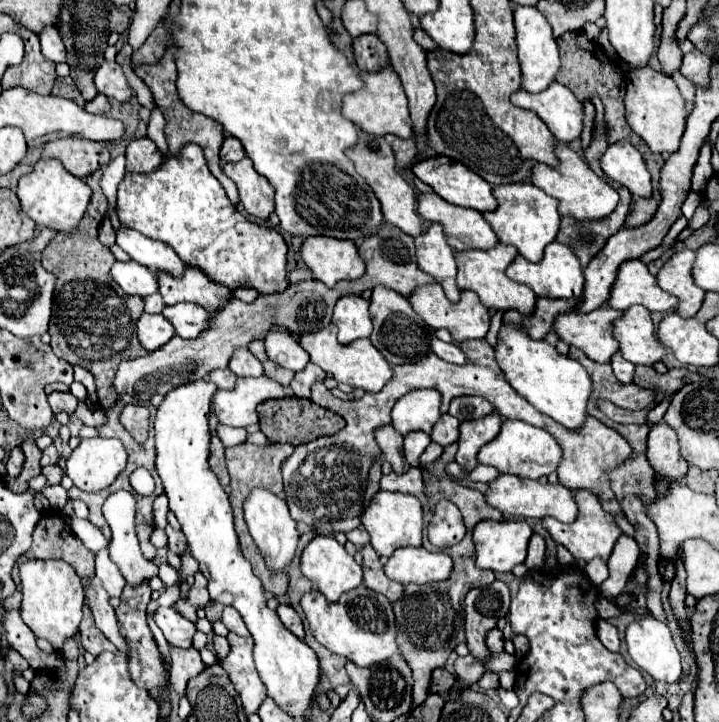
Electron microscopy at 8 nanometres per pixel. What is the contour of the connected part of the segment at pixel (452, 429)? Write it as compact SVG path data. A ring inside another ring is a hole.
M449 413L441 415L441 419L433 425L433 431L429 433L429 437L439 445L455 443L459 437L459 421L455 417L451 417Z

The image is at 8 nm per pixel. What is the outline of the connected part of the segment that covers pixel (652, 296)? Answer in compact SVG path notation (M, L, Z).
M629 259L619 267L611 289L609 305L617 311L625 311L637 303L649 311L661 313L673 311L677 307L677 299L657 285L655 275L651 275L647 265L639 259Z

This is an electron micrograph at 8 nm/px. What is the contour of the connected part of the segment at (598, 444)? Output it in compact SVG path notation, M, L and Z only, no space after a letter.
M587 415L585 425L581 429L567 429L549 417L545 419L545 429L555 437L559 447L563 449L563 457L561 457L561 463L557 467L559 483L571 491L589 489L599 497L599 503L607 513L611 513L611 515L617 511L621 513L621 507L617 505L617 499L615 499L613 491L609 489L607 471L615 469L625 459L629 459L629 455L631 455L629 443L615 429L609 429L607 425L603 425L601 421L597 421L595 417L589 417L589 415Z

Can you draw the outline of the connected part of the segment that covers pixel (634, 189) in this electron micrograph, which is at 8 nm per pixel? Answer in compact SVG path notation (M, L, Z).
M617 141L601 157L603 173L627 187L633 195L651 195L651 175L641 153L629 141Z

